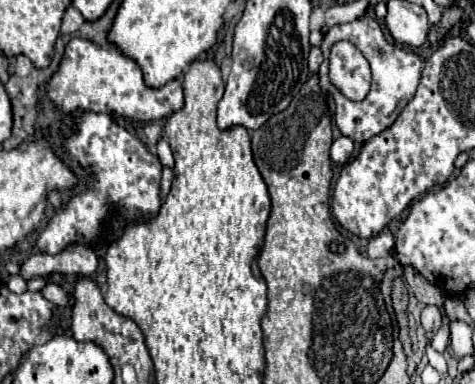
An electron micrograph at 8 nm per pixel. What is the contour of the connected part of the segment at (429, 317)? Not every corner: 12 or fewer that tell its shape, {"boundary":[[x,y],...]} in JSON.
{"boundary":[[438,306],[422,310],[422,326],[428,340],[442,326],[442,310]]}

